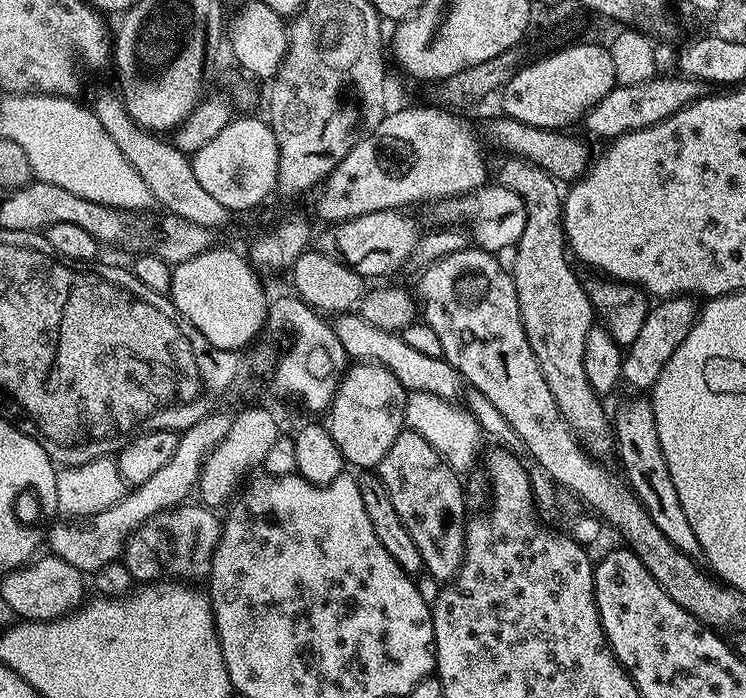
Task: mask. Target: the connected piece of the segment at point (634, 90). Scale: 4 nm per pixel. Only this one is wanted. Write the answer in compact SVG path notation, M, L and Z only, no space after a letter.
M681 74L664 76L644 81L638 85L622 85L617 83L616 87L597 102L589 112L584 113L582 125L592 136L601 136L604 142L611 142L616 137L642 130L670 118L678 110L682 110L687 104L693 104L705 95L706 88L703 83L696 79L689 79Z

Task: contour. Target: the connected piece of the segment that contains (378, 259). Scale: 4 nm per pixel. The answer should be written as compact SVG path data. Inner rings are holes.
M391 208L343 220L341 224L329 224L317 240L315 237L315 251L343 264L354 266L356 273L362 278L388 276L411 261L412 251L422 235L422 229L407 216L408 214L407 211Z

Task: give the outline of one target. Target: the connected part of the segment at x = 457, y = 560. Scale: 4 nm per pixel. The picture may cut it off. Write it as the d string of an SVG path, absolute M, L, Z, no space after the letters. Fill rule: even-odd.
M400 431L378 465L378 475L402 518L402 526L410 530L410 538L422 554L427 575L439 582L450 582L464 561L464 492L460 489L457 469L450 467L442 454L422 438L422 434Z

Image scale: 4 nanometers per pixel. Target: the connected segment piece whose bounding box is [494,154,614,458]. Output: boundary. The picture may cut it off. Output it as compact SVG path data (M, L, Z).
M504 154L501 157L496 168L494 164L495 183L506 190L514 190L514 194L522 198L526 210L526 226L522 230L522 238L518 238L514 245L514 251L511 253L512 264L510 263L512 281L518 290L526 338L530 342L530 348L534 350L534 358L538 358L538 370L542 370L542 378L546 378L546 386L550 386L550 394L554 394L562 416L584 448L593 457L604 458L604 455L608 451L612 452L614 448L613 421L610 419L609 409L604 409L605 401L596 393L594 386L590 386L590 378L586 378L586 366L582 366L582 354L586 354L586 334L590 334L594 326L594 311L581 278L576 277L575 270L568 265L570 256L566 251L564 239L561 185L550 173L528 160L523 160L521 156Z

